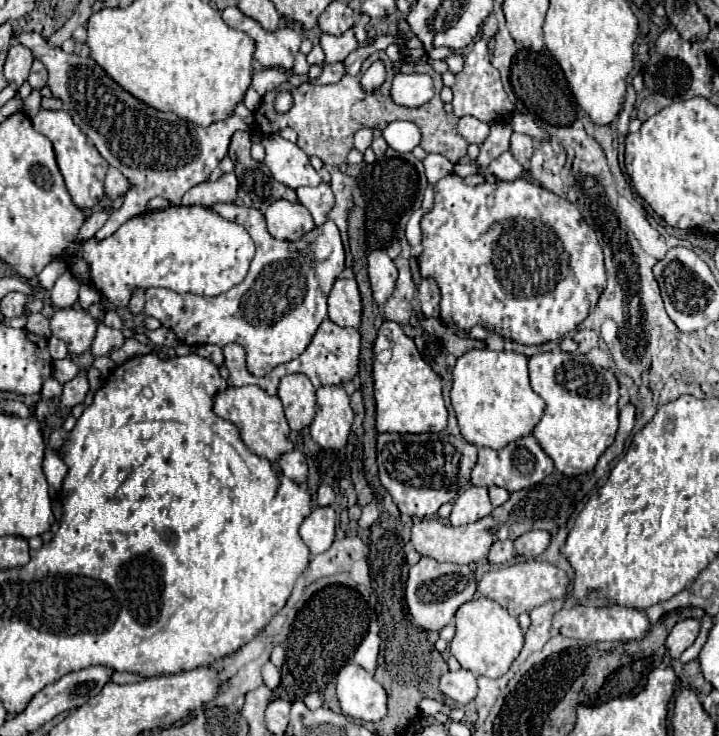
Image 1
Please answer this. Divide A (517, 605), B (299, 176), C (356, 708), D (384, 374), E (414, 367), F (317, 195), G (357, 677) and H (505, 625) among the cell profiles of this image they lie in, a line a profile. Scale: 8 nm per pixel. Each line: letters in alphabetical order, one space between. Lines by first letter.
A
B
C G
D E
F
H

